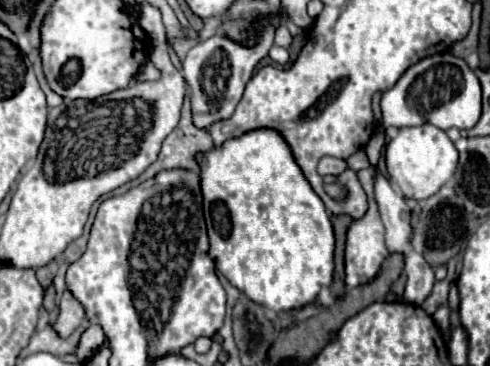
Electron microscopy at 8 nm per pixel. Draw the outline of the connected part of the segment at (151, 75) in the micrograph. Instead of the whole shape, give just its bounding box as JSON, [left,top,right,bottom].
[136,60,160,82]

